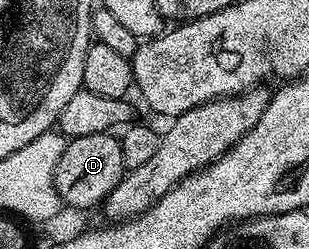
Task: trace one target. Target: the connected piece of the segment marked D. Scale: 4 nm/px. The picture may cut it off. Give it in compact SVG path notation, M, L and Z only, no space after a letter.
M114 133L85 135L67 142L64 153L60 153L60 161L54 170L54 188L59 200L78 211L86 211L103 202L110 190L118 186L124 174L120 157L119 136Z

